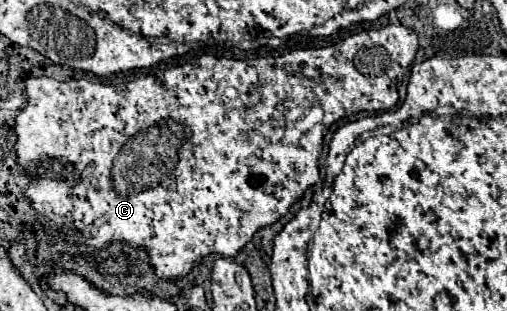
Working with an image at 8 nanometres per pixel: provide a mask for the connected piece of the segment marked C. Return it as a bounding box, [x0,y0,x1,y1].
[17,24,417,278]

